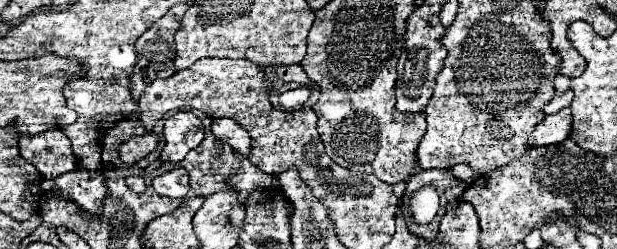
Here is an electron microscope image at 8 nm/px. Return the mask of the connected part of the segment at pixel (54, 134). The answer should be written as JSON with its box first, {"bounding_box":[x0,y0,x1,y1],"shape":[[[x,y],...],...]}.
{"bounding_box":[20,128,76,178],"shape":[[[60,128],[34,136],[20,136],[20,154],[32,162],[44,178],[56,178],[76,168],[72,144]]]}

